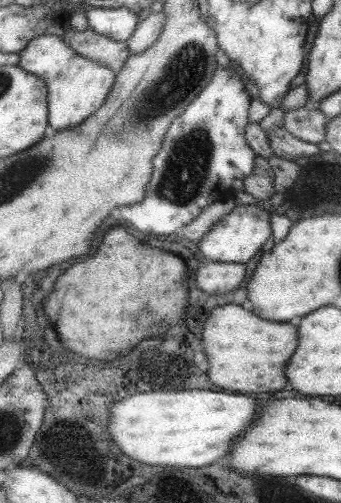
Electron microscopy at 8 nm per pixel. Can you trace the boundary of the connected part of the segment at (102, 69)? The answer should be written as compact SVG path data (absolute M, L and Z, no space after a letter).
M52 34L36 36L22 48L16 65L42 79L47 88L47 124L62 131L81 124L104 103L115 74L110 67L88 60Z

